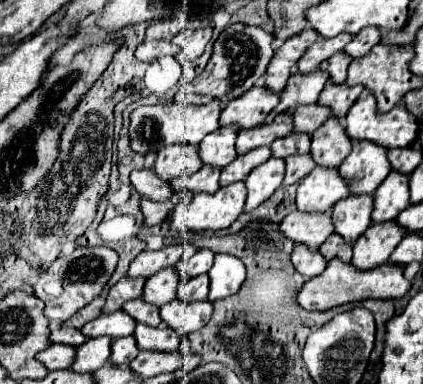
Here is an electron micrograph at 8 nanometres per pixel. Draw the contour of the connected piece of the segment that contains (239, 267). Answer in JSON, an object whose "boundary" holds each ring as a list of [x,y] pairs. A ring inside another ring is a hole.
{"boundary":[[[218,253],[212,269],[208,271],[208,277],[210,277],[208,297],[210,301],[218,301],[228,295],[234,295],[240,289],[240,285],[246,279],[246,267],[242,265],[242,261],[238,261],[238,257]]]}

